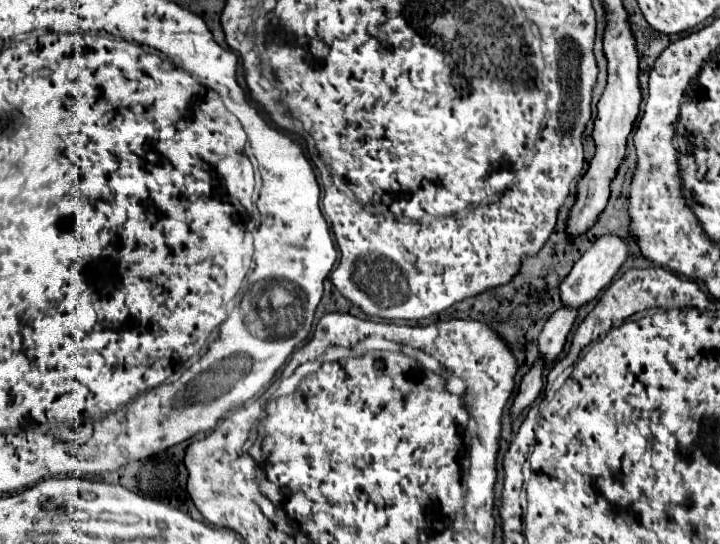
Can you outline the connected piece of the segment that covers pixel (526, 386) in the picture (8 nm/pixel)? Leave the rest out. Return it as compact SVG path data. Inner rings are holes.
M536 360L536 364L532 366L532 370L522 378L522 384L518 388L518 394L510 406L510 418L518 418L538 396L540 388L542 388L542 380L540 380L540 374L542 374L542 368L544 364L540 360Z

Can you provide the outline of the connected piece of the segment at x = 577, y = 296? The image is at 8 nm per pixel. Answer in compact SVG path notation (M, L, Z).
M602 236L602 238L598 238L598 242L574 264L574 268L570 270L570 274L566 276L566 280L560 284L562 306L582 308L588 302L592 302L600 294L600 290L606 288L612 282L614 274L624 264L626 256L628 256L628 246L618 236Z

